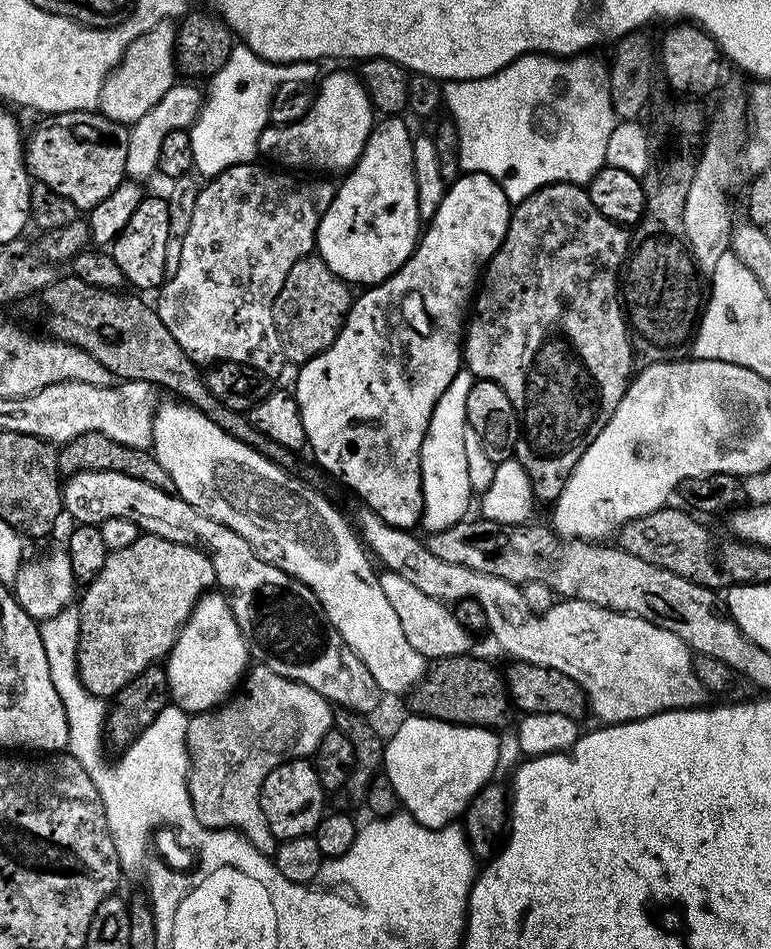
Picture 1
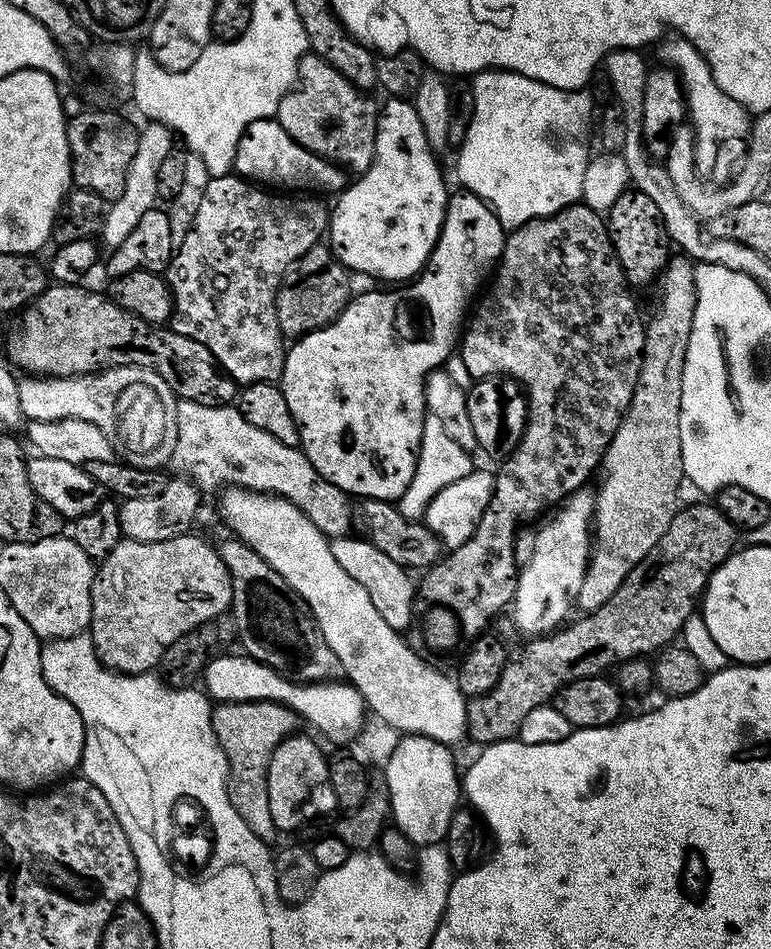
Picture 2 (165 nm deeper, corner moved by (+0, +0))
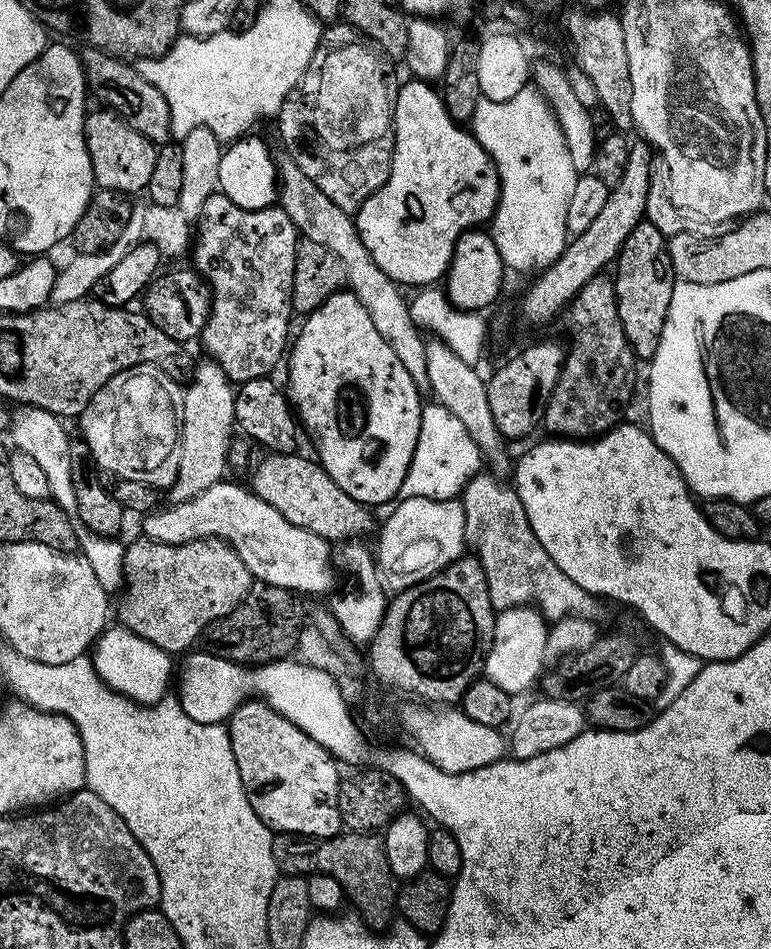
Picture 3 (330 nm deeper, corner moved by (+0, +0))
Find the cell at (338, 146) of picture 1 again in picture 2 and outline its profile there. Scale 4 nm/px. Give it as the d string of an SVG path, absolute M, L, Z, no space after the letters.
M272 118L250 122L242 138L238 138L235 175L243 176L244 179L261 186L275 186L280 190L303 190L308 194L324 194L320 192L339 194L346 187L342 171L344 170L337 163L314 154L298 142L294 142L294 138L290 138L290 134L286 134L286 130L282 130L282 126Z

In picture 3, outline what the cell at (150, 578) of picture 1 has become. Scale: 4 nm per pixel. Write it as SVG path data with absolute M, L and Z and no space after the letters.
M139 538L131 545L130 543L124 550L124 582L120 596L120 620L119 623L123 627L128 628L139 638L144 638L147 642L153 643L154 646L160 647L162 650L171 654L184 654L193 647L195 640L201 639L204 627L210 622L214 622L218 618L222 618L226 614L230 614L244 600L247 600L253 591L254 578L250 574L250 570L246 570L246 562L242 562L242 558L238 558L238 554L224 540L191 540L185 544L163 544L162 542L154 542L147 538Z

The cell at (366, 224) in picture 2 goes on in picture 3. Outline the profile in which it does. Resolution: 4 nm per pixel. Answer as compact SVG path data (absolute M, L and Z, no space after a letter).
M408 78L408 81L401 88L399 85L394 96L396 102L394 106L394 150L392 151L390 178L386 178L384 185L374 194L370 194L370 198L361 202L360 208L354 213L356 229L366 246L366 250L370 250L370 258L374 258L374 262L378 262L378 266L382 266L384 273L401 286L407 286L407 284L416 284L415 286L435 285L437 283L435 280L439 276L441 279L447 273L448 264L452 261L454 254L454 246L461 234L483 225L480 224L483 220L484 223L491 221L492 215L496 212L496 204L500 200L500 176L496 173L496 167L492 164L491 158L488 157L488 152L479 144L467 127L452 120L447 112L447 106L444 104L443 95L437 89L435 92L432 88L435 87L429 81L415 78Z

